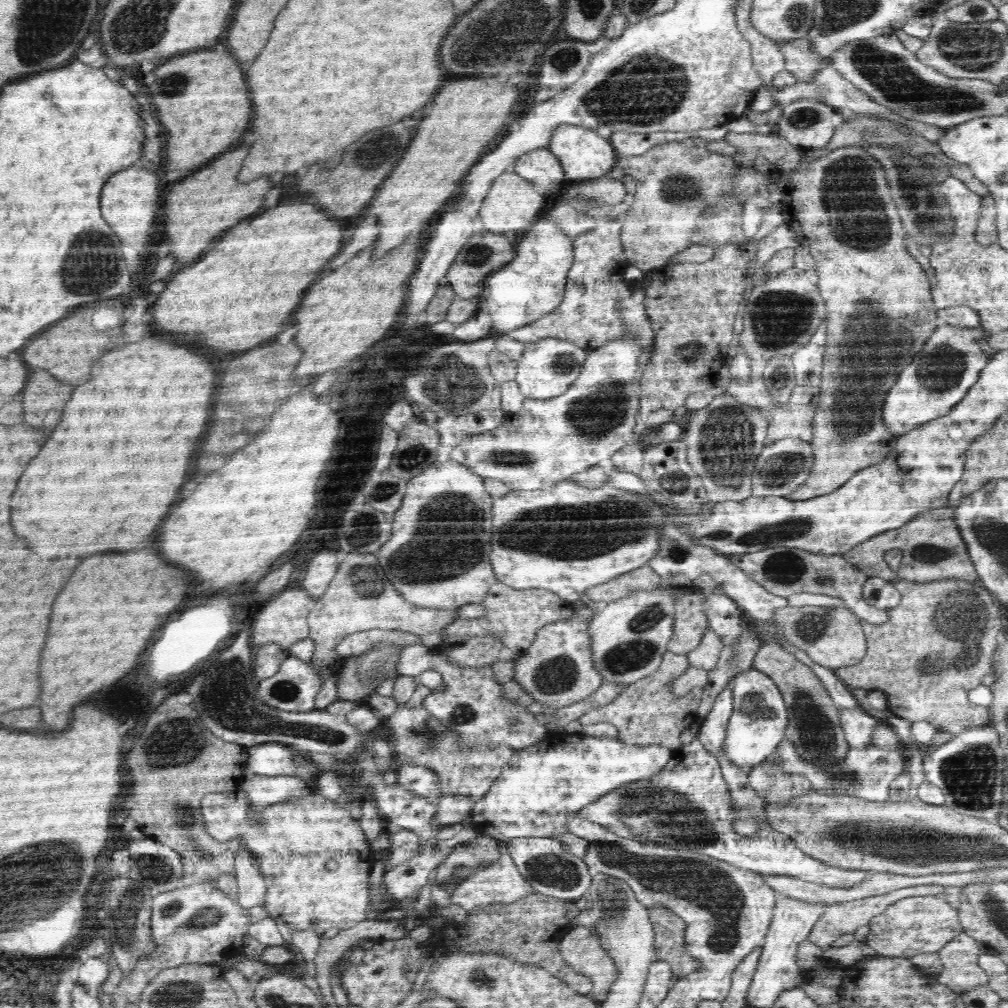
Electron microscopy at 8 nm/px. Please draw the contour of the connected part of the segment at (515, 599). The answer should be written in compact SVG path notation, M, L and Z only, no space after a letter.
M498 580L489 588L481 605L486 609L484 616L470 620L458 618L446 626L441 636L467 636L468 639L476 636L495 636L506 648L522 653L534 642L536 632L540 628L570 618L575 608L572 603L564 601L556 593L545 588L516 590Z

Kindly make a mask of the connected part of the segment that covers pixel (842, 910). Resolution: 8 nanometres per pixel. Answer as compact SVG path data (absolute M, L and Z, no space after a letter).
M924 884L918 886L910 886L908 888L900 888L898 890L892 890L892 892L886 892L886 894L878 894L878 896L870 896L868 898L862 898L858 900L850 900L850 902L836 902L836 904L830 904L825 907L824 912L819 916L816 921L808 940L816 946L820 946L826 950L844 934L853 934L860 928L860 926L866 926L870 920L878 914L882 914L888 906L898 902L903 898L910 898L912 896L941 896L945 887L939 884Z

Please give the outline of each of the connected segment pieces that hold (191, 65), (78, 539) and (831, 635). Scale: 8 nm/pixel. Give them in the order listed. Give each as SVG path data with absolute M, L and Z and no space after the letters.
M206 50L172 58L156 68L156 78L160 80L152 84L152 100L158 110L158 122L168 136L164 150L166 172L180 170L186 176L232 148L246 132L252 116L250 92L238 62L230 54Z
M150 338L150 340L142 340L136 344L126 344L120 346L108 354L104 354L100 358L100 362L96 362L96 366L90 372L90 382L86 382L84 386L78 386L72 394L72 400L66 404L64 408L64 416L60 420L60 424L56 426L54 434L48 438L46 446L38 452L38 456L26 466L16 492L12 494L12 526L16 526L16 534L20 534L20 538L24 538L24 542L28 542L28 546L36 546L36 550L40 550L40 558L46 560L48 558L64 558L64 554L76 554L76 558L88 558L96 552L108 552L110 546L114 544L114 548L122 550L134 550L138 548L154 530L156 526L166 518L170 506L174 504L180 486L186 480L186 468L190 466L192 454L196 444L200 442L206 422L208 422L208 412L210 412L210 398L214 392L214 372L210 368L210 362L206 356L196 354L184 346L178 344L170 344L166 340L158 340L158 338Z
M847 605L788 606L774 612L774 621L780 627L784 641L804 650L816 664L831 669L856 666L866 654L866 637L862 623Z

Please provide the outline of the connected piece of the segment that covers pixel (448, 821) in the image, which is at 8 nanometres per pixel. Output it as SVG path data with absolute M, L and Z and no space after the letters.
M443 794L437 806L435 824L441 829L464 823L473 812L475 802L468 795Z

